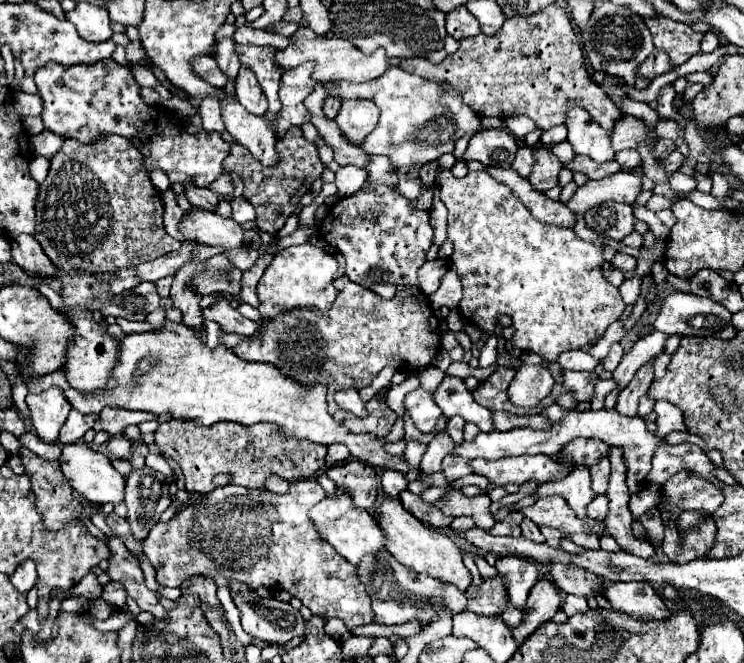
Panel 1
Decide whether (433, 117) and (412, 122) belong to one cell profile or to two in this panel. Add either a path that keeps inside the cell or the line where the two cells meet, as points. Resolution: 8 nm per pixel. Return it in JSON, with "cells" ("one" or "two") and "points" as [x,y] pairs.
{"cells":"one","points":[[431,115]]}

